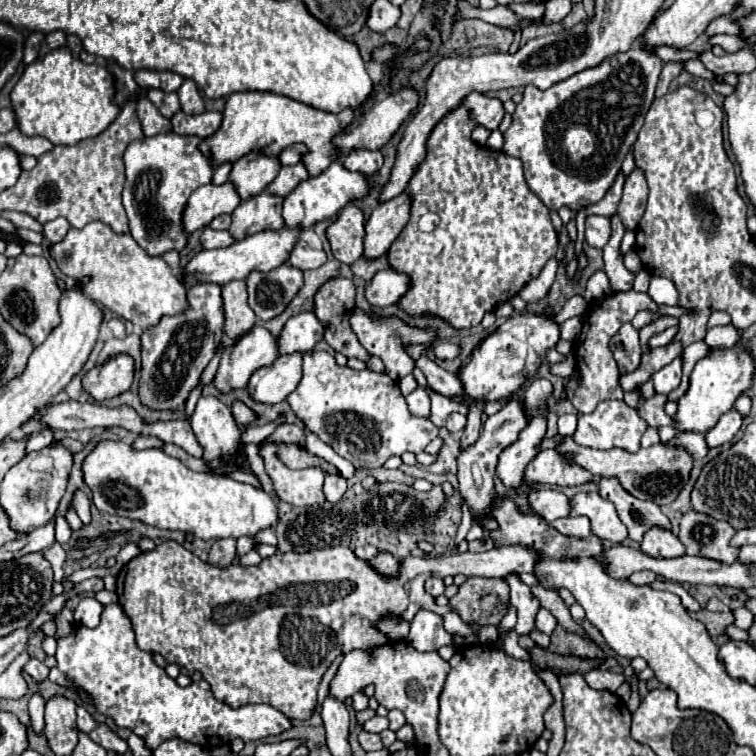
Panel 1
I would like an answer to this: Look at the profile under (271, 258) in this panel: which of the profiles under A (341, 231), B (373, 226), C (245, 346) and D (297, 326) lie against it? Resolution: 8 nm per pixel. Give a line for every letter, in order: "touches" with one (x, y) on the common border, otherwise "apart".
A: apart
B: apart
C: apart
D: apart

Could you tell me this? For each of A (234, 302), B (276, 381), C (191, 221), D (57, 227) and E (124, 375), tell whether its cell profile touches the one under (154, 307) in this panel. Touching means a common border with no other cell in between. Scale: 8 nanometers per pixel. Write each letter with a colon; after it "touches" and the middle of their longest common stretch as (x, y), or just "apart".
A: apart
B: apart
C: apart
D: touches (62, 239)
E: apart

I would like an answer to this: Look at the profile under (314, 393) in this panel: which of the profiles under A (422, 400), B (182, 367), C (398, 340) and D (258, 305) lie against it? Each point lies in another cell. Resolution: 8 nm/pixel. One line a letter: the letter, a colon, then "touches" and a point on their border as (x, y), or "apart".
A: touches (411, 411)
B: apart
C: touches (390, 377)
D: apart

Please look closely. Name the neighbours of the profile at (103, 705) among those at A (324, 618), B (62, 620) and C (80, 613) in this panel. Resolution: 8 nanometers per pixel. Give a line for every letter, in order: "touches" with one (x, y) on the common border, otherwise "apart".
A: touches (245, 704)
B: touches (68, 633)
C: touches (93, 626)

